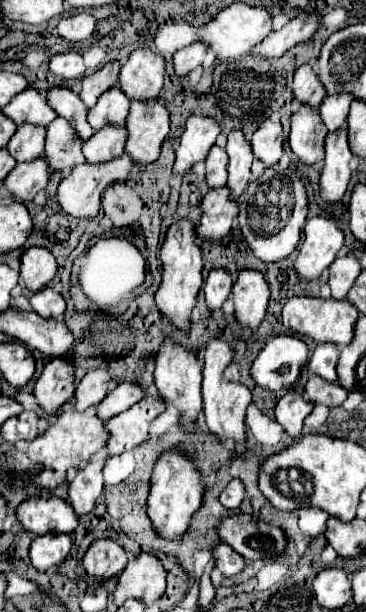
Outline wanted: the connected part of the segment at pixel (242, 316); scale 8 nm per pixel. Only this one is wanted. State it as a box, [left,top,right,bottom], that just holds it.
[233,269,271,329]

